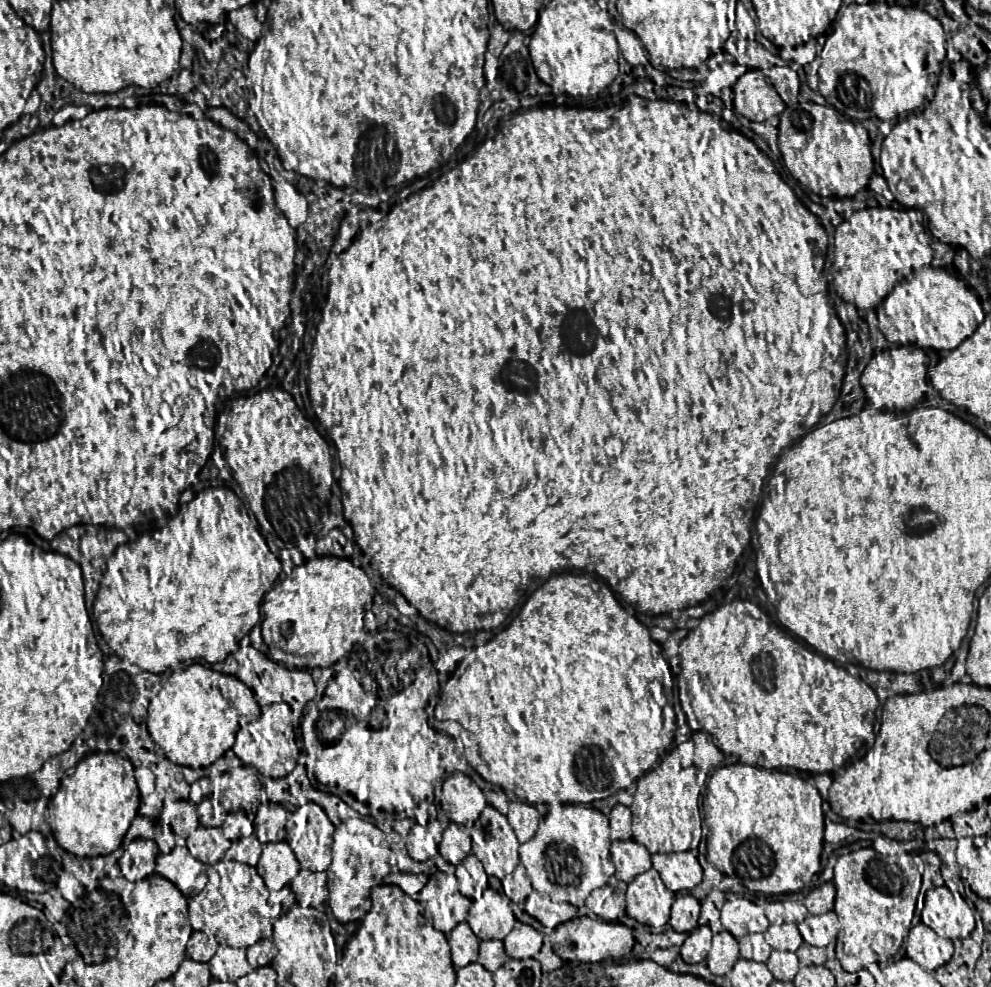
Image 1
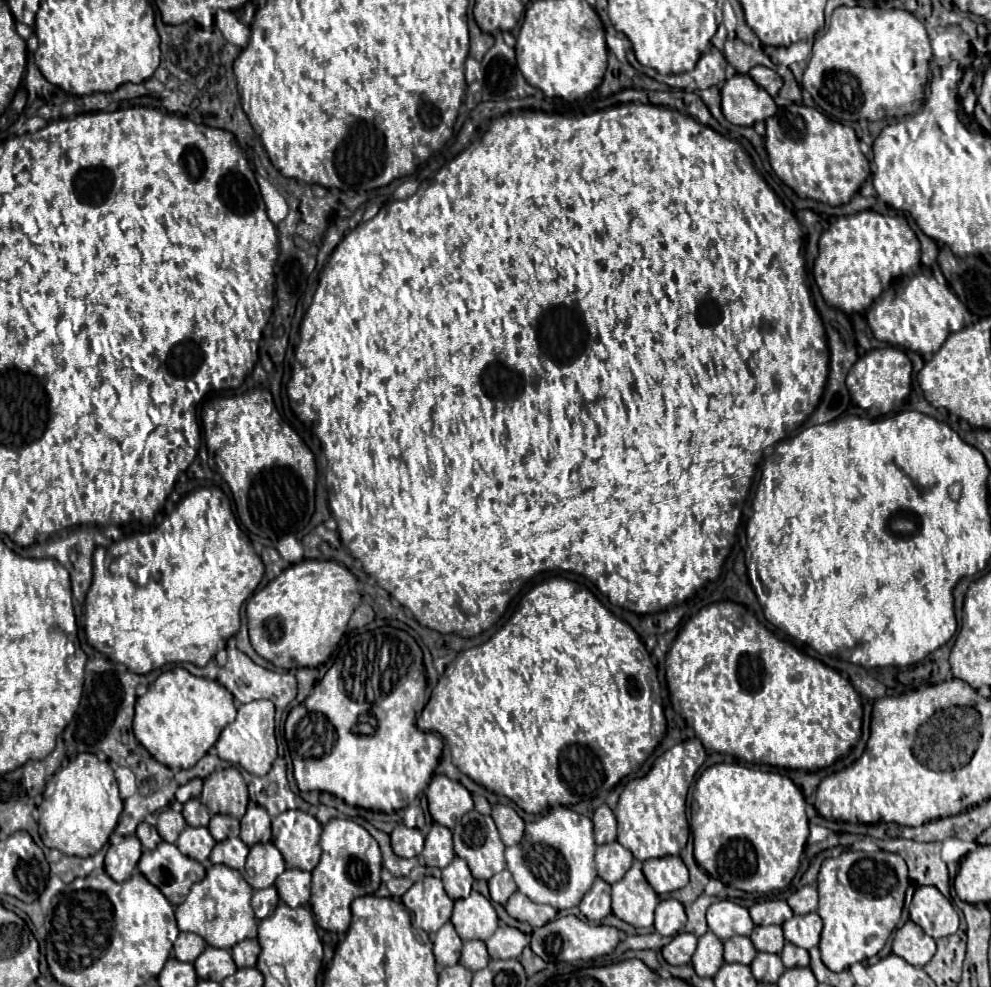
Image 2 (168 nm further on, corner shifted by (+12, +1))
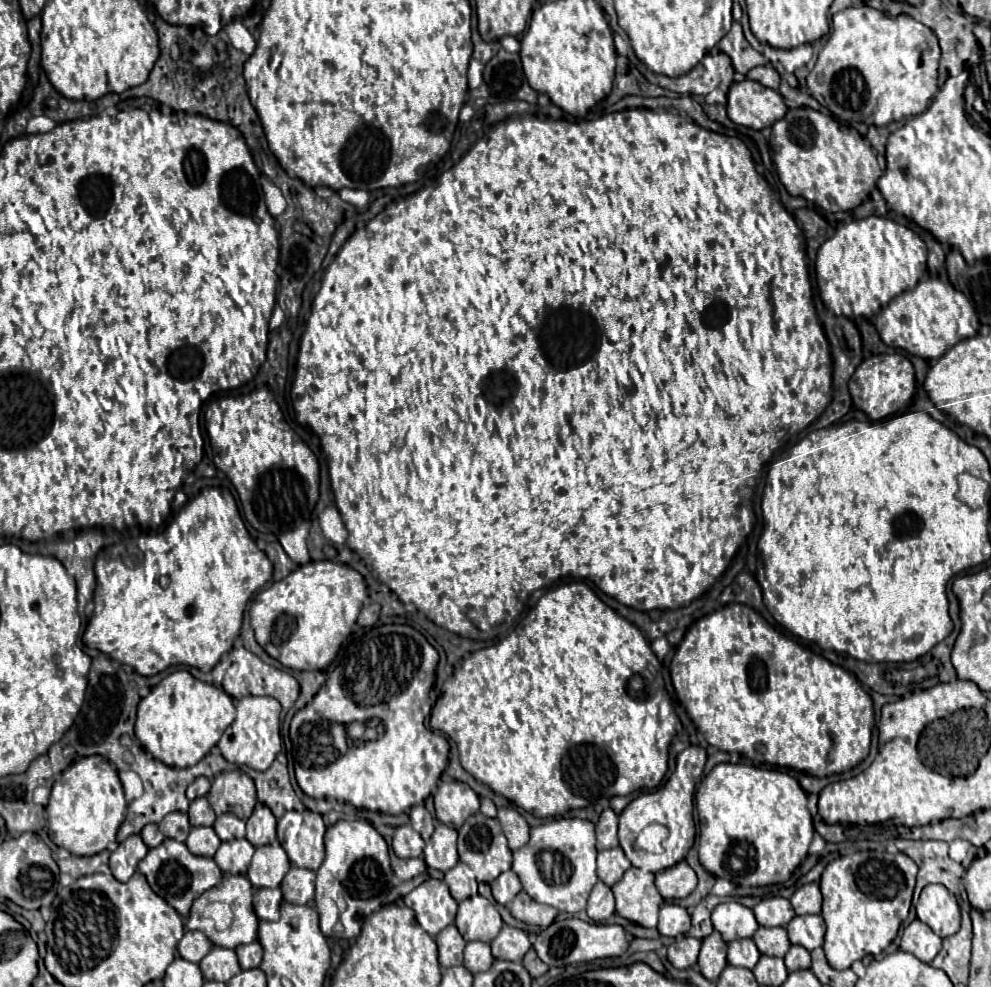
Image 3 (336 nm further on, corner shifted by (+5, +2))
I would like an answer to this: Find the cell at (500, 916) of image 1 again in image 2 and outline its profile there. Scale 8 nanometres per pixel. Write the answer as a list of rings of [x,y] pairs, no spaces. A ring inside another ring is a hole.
[[[472,890],[468,898],[454,902],[454,914],[452,924],[458,932],[458,936],[466,940],[488,940],[492,932],[496,932],[500,920],[490,904],[480,892]]]

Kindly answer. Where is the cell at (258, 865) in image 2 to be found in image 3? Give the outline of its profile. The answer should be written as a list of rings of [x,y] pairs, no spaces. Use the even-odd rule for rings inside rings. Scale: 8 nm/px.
[[[275,841],[267,847],[257,847],[247,871],[247,879],[253,887],[279,887],[289,869],[289,857],[283,851],[281,843]]]

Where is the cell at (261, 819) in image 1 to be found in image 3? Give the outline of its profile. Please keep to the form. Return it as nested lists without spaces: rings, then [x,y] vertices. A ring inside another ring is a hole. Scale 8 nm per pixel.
[[[257,803],[253,815],[247,819],[247,841],[255,847],[277,841],[275,825],[277,825],[277,819],[273,817],[271,809],[267,805]]]

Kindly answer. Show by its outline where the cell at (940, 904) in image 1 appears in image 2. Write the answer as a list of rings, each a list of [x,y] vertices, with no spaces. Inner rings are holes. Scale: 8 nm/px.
[[[932,886],[916,888],[910,904],[910,920],[936,940],[954,934],[960,924],[950,900],[944,898],[940,890]]]

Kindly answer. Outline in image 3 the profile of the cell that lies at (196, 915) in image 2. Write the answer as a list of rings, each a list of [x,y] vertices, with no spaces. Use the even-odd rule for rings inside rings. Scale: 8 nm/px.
[[[225,875],[219,887],[205,891],[199,899],[195,899],[191,907],[191,915],[187,919],[189,929],[203,931],[215,945],[235,949],[243,943],[253,943],[257,939],[257,925],[259,919],[251,905],[253,887],[247,877],[243,875]]]

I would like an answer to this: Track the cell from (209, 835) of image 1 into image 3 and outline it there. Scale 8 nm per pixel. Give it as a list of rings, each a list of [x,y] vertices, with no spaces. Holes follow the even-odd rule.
[[[193,827],[187,841],[185,841],[187,849],[193,855],[203,855],[203,857],[213,857],[215,851],[221,845],[221,839],[217,837],[217,833],[213,831],[213,827]]]

